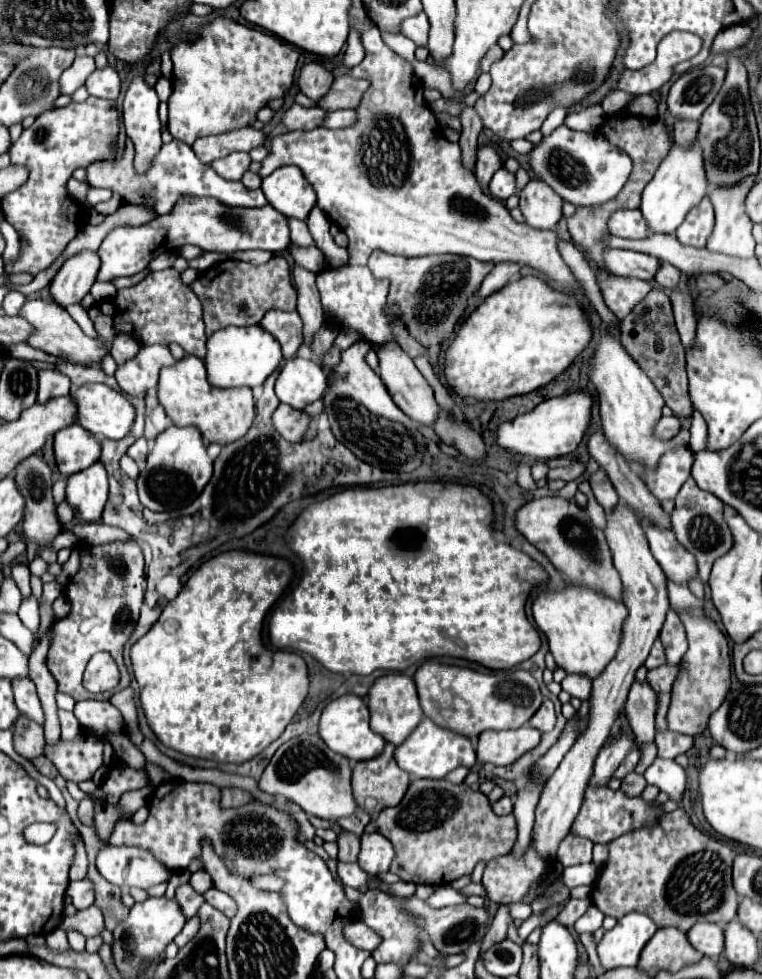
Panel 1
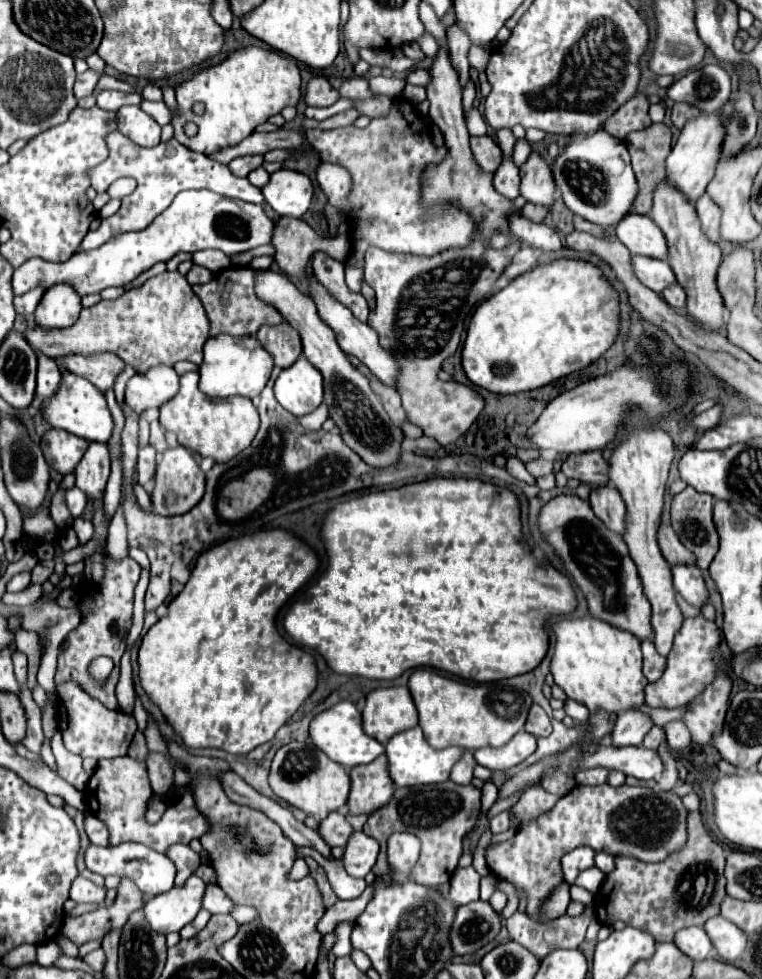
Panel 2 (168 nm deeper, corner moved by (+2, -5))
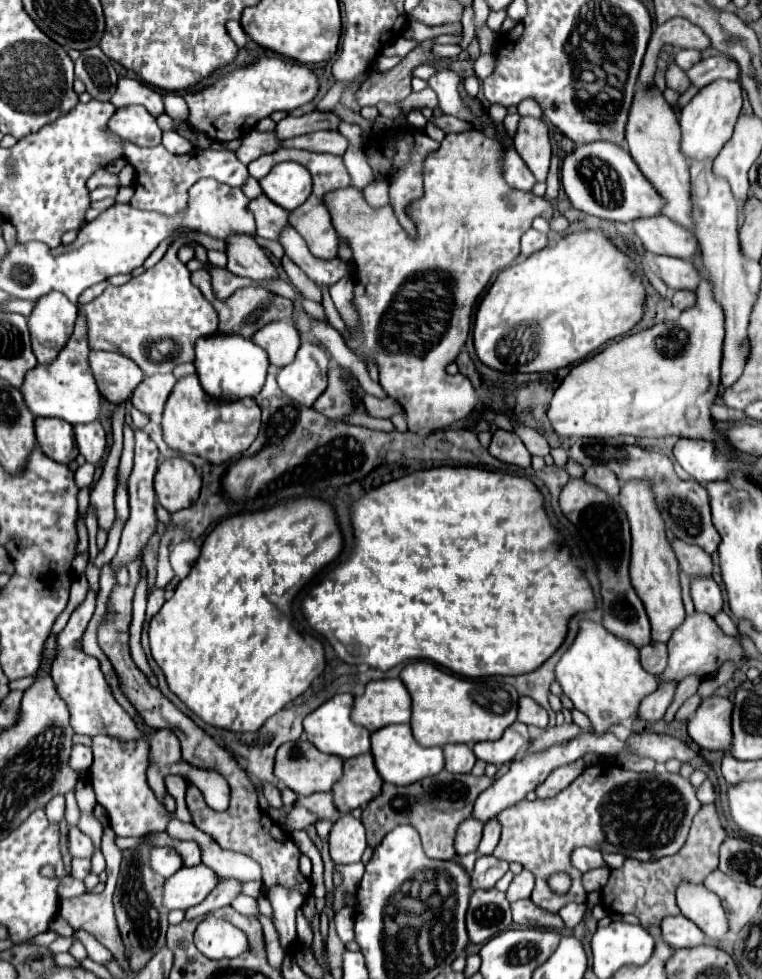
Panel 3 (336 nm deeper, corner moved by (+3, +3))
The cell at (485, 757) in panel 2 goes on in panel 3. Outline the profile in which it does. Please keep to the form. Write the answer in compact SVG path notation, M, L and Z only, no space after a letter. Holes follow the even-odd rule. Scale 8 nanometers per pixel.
M516 721L512 723L512 727L504 731L504 735L498 741L476 743L472 749L478 759L494 765L504 765L504 763L510 763L518 751L526 749L528 743L530 743L528 727Z

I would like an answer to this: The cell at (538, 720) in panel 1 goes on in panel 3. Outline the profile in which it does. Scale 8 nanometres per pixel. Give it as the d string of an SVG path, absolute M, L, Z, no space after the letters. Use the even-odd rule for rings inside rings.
M520 697L518 721L544 729L544 727L548 727L548 711L544 707L540 707L536 701L532 701L530 697Z

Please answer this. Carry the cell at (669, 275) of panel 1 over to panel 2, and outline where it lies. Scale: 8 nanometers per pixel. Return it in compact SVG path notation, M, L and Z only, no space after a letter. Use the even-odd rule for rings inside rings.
M679 283L669 285L661 295L663 295L663 299L665 299L671 307L675 307L675 309L681 309L681 307L685 305L685 291L681 289Z

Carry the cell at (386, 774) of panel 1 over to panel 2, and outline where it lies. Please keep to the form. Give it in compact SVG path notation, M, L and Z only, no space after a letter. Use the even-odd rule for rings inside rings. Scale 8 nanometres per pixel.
M385 755L377 757L369 765L357 765L351 769L351 793L347 801L349 813L371 815L389 803L393 791L395 785L389 775L389 763Z

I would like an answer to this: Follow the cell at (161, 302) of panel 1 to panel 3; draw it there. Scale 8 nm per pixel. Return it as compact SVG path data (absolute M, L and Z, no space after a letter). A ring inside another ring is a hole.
M182 238L174 241L160 263L156 263L152 269L144 271L138 277L132 277L126 285L114 287L110 285L100 297L90 301L88 305L82 305L82 313L88 319L88 337L92 349L104 349L114 351L130 357L146 375L156 373L172 373L172 369L180 363L194 361L194 343L198 337L210 337L218 333L218 315L214 307L204 299L198 287L190 283L190 271L184 263L178 261L176 251L184 244L193 243L190 238Z

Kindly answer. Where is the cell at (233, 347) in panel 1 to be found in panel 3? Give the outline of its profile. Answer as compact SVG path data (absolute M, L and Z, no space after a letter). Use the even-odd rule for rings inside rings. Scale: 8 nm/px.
M212 335L196 341L194 367L202 389L212 395L212 399L234 401L240 397L256 397L260 393L266 379L268 355L264 349L240 335Z

